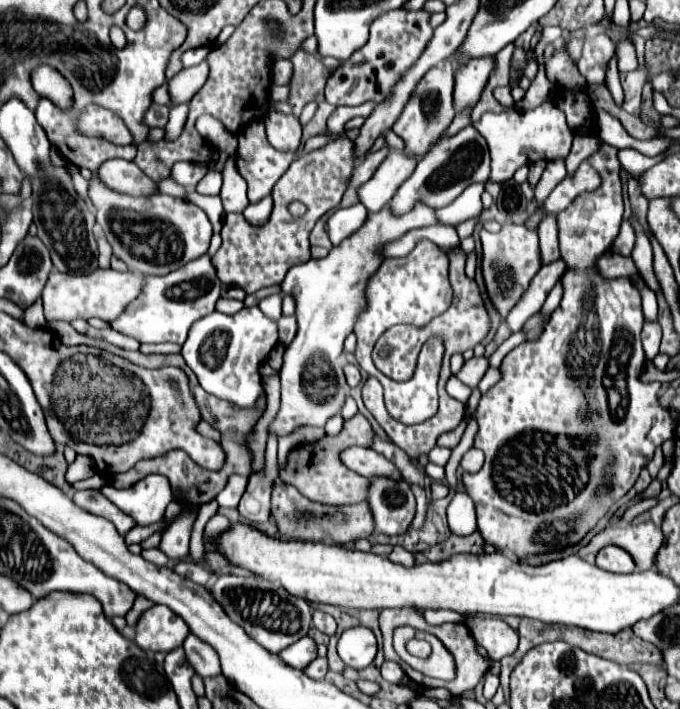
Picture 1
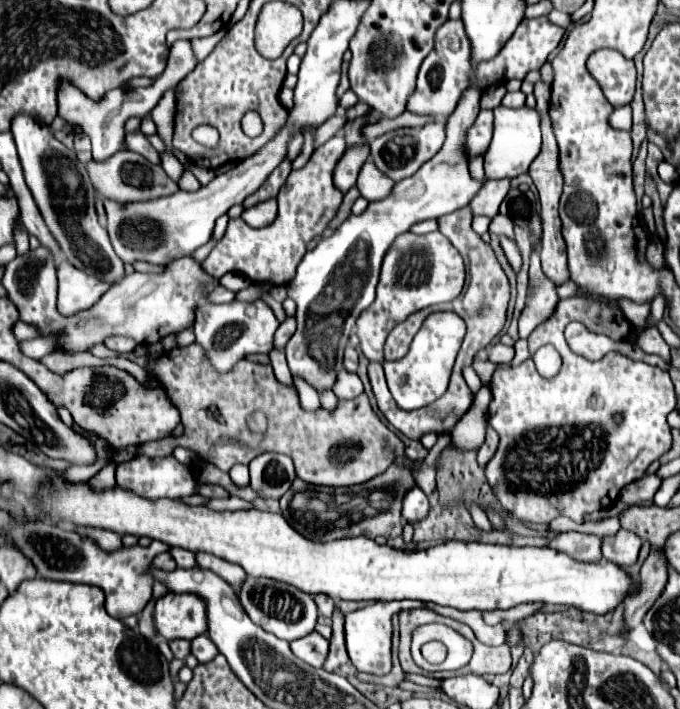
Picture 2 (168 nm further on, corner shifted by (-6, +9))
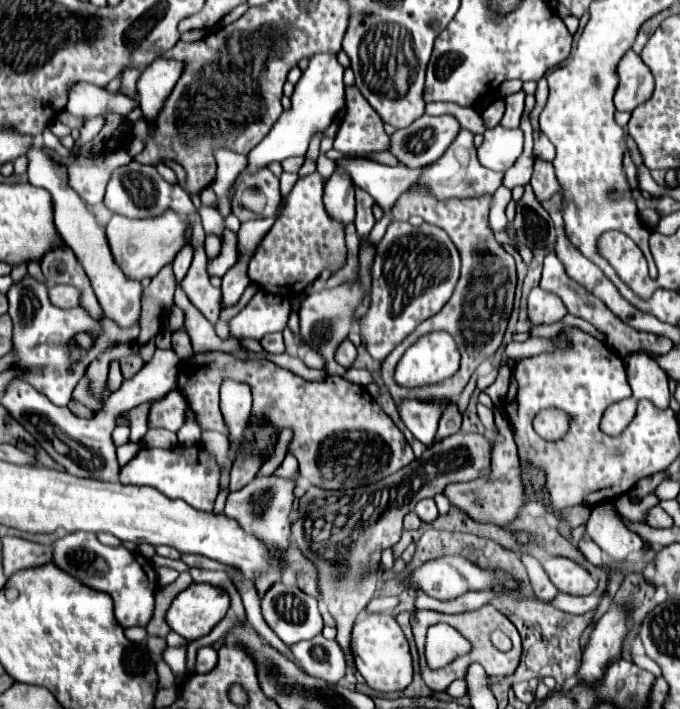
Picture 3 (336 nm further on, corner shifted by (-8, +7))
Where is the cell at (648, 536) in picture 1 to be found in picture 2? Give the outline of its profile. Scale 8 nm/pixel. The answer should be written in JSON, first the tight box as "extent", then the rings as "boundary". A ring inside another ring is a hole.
{"extent":[549,532,601,562],"boundary":[[[563,532],[553,538],[549,548],[567,552],[575,560],[583,560],[583,562],[597,562],[597,558],[601,558],[601,538],[593,534]]]}

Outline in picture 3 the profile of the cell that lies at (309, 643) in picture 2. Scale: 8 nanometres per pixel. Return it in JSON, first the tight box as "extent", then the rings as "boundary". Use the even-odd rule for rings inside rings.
{"extent":[291,636,347,686],"boundary":[[[315,636],[313,640],[291,646],[291,652],[293,652],[297,664],[307,674],[311,674],[313,678],[319,678],[331,686],[337,684],[347,672],[345,654],[335,640]]]}

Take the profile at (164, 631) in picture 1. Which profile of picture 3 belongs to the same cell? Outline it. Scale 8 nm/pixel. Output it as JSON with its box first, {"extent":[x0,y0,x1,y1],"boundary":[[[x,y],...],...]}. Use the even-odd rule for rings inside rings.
{"extent":[167,584,231,640],"boundary":[[[191,584],[167,610],[167,624],[185,640],[207,636],[225,618],[231,598],[229,592],[213,584]]]}

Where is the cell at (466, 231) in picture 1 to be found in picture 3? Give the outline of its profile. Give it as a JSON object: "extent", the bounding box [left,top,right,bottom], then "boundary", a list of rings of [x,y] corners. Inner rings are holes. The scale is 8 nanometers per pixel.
{"extent":[503,116,533,188],"boundary":[[[525,116],[521,120],[521,130],[524,132],[524,150],[521,156],[519,156],[517,164],[511,166],[511,170],[505,172],[503,184],[507,188],[515,188],[515,186],[529,184],[531,174],[533,174],[533,127],[529,124],[529,118],[525,118]]]}

